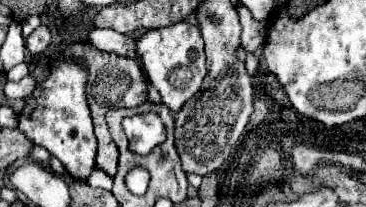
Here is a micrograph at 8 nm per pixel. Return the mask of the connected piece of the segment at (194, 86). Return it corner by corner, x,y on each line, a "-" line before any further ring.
181,21
171,27
151,29
141,39
137,39
137,51
151,83
161,93
161,101
173,113
177,113
183,107
183,103
187,103
201,89
205,77
205,53
199,27

